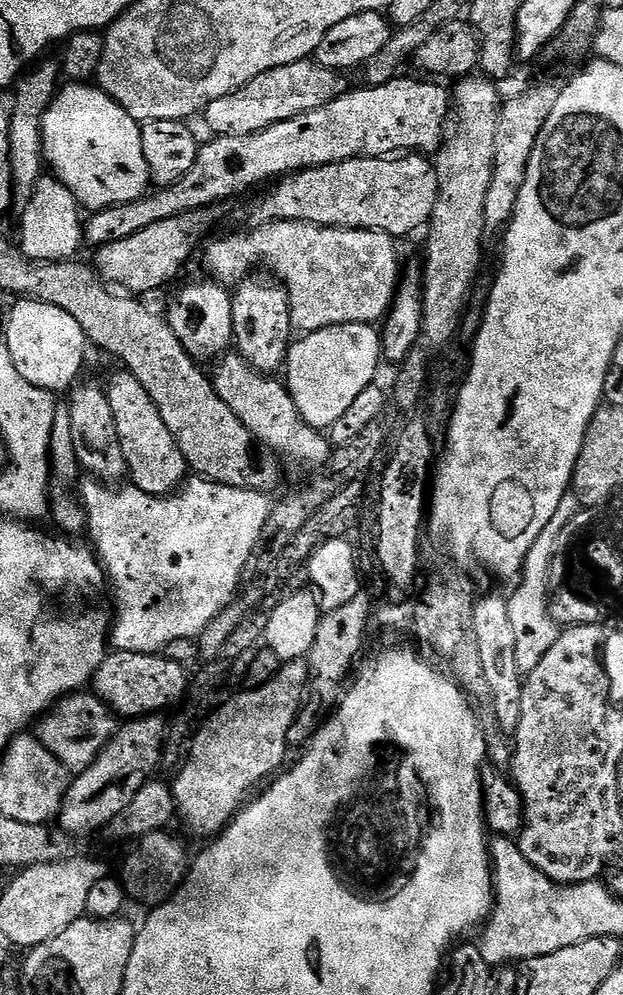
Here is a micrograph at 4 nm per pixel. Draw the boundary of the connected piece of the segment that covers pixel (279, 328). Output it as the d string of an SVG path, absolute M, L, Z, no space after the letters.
M253 274L247 280L241 280L232 292L232 317L232 339L240 357L255 372L276 374L279 368L281 371L285 367L288 350L294 340L292 311L284 285L268 274Z

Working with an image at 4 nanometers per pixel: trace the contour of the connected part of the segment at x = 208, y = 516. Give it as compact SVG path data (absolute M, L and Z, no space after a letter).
M203 478L189 479L183 487L173 492L170 496L151 496L133 486L120 488L115 492L112 489L115 487L109 486L107 483L91 483L82 485L78 496L87 511L86 532L87 535L92 535L92 541L90 541L91 547L94 549L110 584L116 587L116 612L114 608L114 623L110 628L111 647L117 652L159 653L161 650L167 649L170 642L174 642L175 640L191 640L199 637L206 630L206 626L210 620L218 615L240 592L246 562L261 547L262 537L265 535L264 527L266 526L266 520L270 518L271 507L264 506L261 512L256 512L255 506L248 504L249 497L243 488L215 484L213 480Z

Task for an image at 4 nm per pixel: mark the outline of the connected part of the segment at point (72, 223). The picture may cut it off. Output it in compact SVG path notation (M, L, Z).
M43 175L35 186L34 194L30 202L21 211L22 222L20 224L20 236L18 232L19 249L28 260L32 261L62 261L73 259L76 252L83 245L83 223L79 216L80 205L76 201L73 192L53 175Z

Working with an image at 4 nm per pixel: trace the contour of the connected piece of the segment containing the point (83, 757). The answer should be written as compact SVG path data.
M84 690L57 700L39 724L38 737L42 746L46 746L50 754L58 758L62 766L68 768L72 774L86 771L98 758L100 751L116 735L118 729L118 720L111 708L97 695Z

